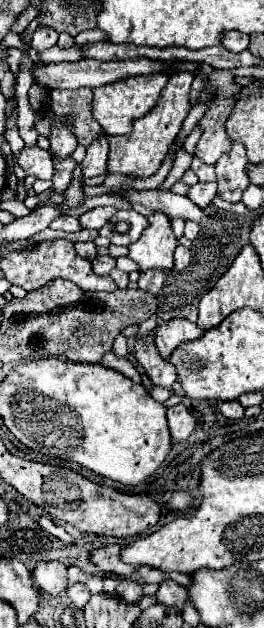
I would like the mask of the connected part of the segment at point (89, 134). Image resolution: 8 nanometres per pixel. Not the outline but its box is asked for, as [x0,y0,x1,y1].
[36,87,102,147]

